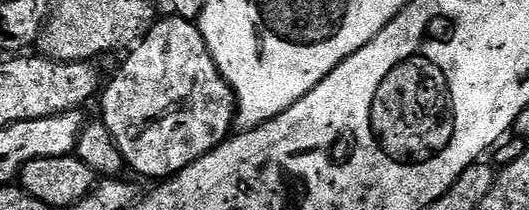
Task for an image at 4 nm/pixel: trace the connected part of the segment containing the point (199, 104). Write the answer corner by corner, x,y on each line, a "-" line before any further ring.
168,16
168,18
160,17
153,24
153,28
149,33
136,46
132,46
124,58
127,59
124,60
123,67
112,76
111,83
108,86
106,83
102,87
101,99
103,98
103,114
101,114
101,121
105,124
105,128
109,128
109,132
113,132
113,140
117,140
117,148
121,148
123,161
130,169
132,166
143,178
166,180
172,174
179,174
189,164
193,164
198,158
205,156
210,150
214,150
216,146
220,146
222,142
227,141
235,126
235,112
237,109
235,92
232,90
231,85
221,76
217,64
211,58
211,53
205,44
203,34
195,22
174,16

